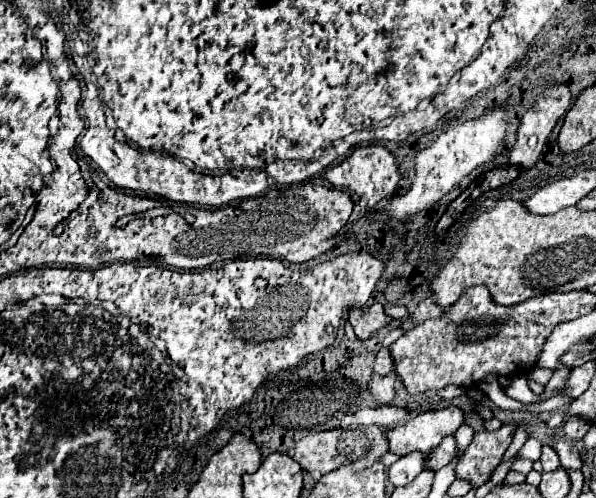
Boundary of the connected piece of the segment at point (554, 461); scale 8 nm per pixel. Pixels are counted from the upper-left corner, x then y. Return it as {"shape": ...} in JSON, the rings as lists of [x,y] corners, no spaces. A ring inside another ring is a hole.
{"shape":[[[547,444],[543,446],[543,456],[541,456],[541,464],[543,464],[543,470],[545,472],[551,472],[551,470],[557,470],[561,466],[555,450],[551,450]]]}

